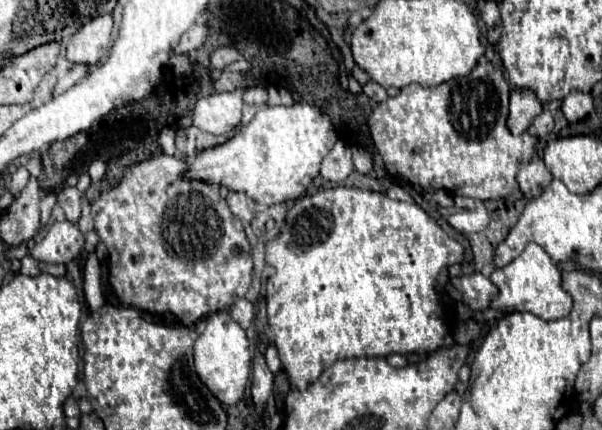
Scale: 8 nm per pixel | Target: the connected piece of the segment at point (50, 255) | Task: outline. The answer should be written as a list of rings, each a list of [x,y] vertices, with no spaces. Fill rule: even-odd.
[[[69,221],[53,223],[47,235],[29,249],[29,255],[43,263],[69,263],[83,249],[83,233]]]

